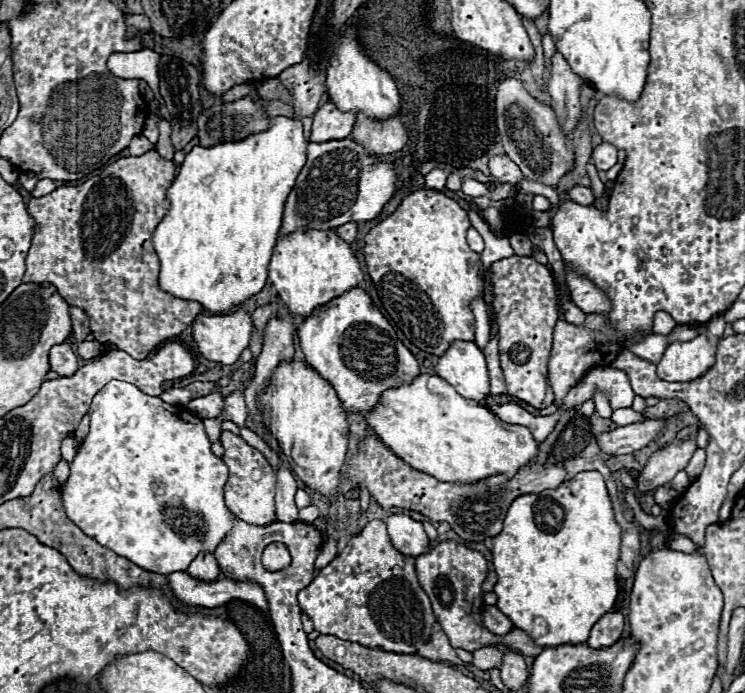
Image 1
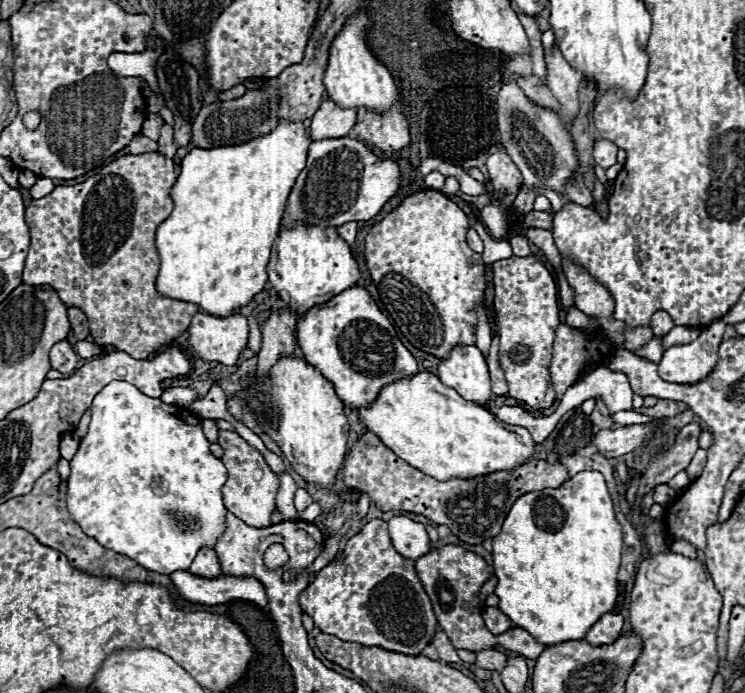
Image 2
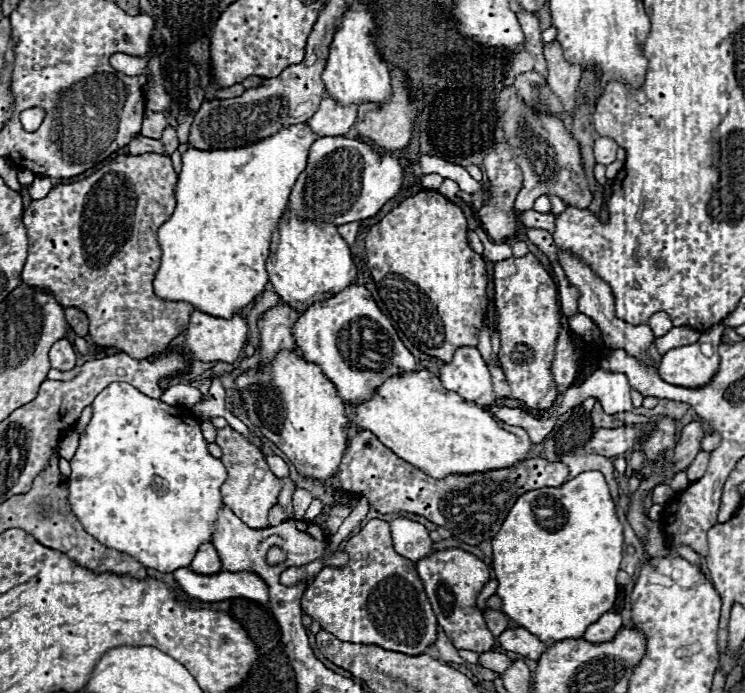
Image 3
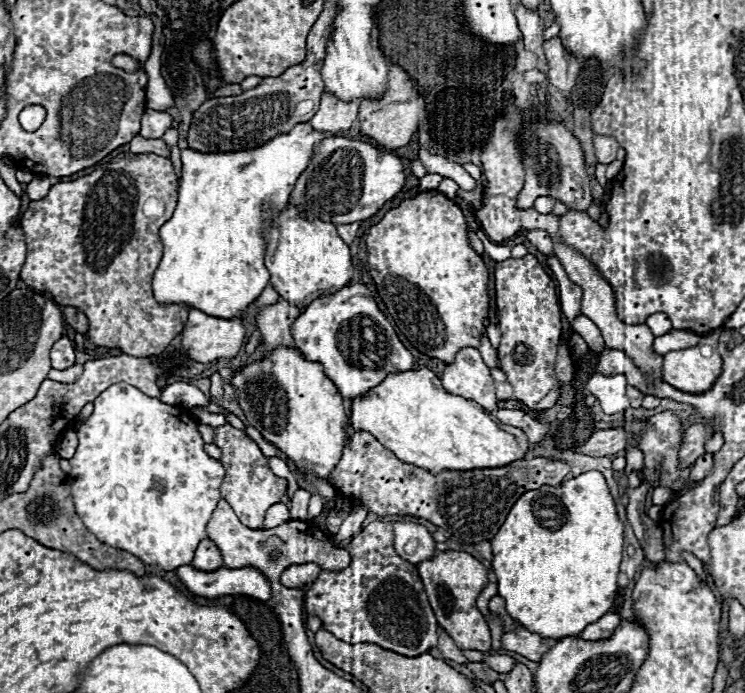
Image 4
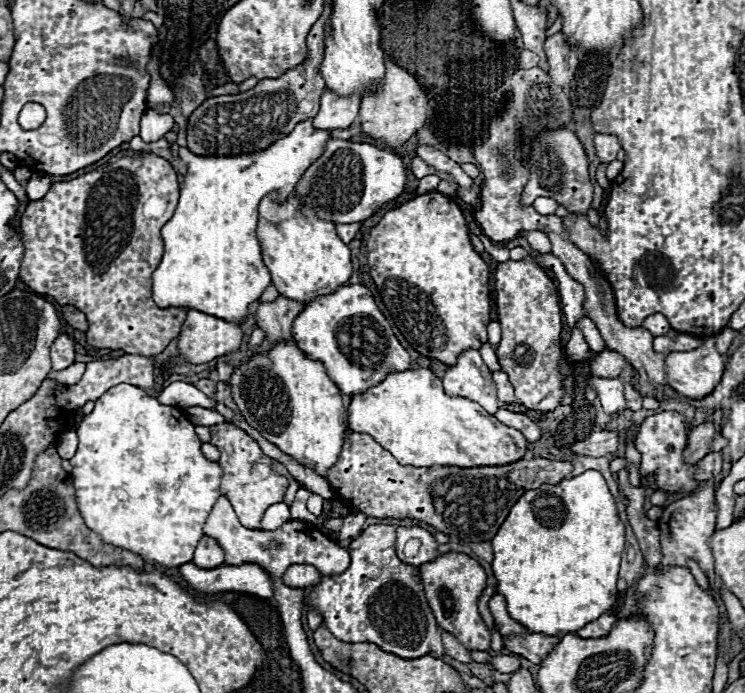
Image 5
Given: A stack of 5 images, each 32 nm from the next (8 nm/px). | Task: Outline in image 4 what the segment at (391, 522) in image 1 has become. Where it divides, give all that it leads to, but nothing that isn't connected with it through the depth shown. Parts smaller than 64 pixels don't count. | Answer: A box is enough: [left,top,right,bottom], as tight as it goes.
[394,524,436,564]

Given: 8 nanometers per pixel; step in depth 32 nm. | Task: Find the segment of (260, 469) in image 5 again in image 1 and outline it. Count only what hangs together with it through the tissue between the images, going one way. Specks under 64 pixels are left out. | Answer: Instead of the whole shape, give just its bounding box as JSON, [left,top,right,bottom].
[220,430,276,526]

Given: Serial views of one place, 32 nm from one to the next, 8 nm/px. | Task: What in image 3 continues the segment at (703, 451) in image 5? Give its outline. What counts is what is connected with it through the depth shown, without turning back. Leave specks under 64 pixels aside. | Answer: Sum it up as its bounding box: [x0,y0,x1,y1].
[674,422,710,472]

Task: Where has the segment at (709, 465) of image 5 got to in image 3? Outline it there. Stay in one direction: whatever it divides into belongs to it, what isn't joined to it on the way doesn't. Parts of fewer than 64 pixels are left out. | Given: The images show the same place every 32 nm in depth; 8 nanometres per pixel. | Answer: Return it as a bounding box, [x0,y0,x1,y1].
[688,452,710,482]

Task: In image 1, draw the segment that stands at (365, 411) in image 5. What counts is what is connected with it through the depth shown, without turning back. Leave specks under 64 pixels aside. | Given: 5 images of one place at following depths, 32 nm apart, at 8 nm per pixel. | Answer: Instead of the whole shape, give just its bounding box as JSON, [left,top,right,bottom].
[364,374,538,482]

